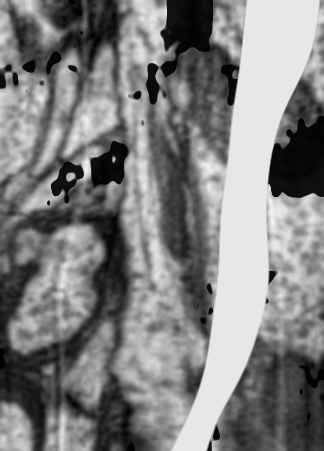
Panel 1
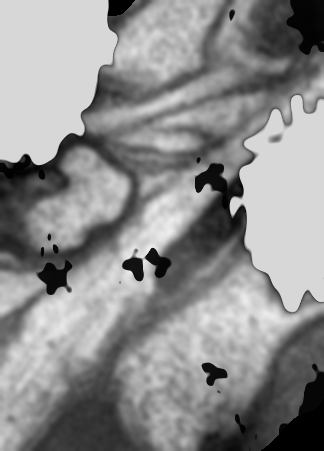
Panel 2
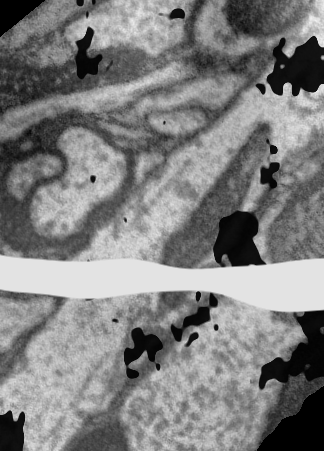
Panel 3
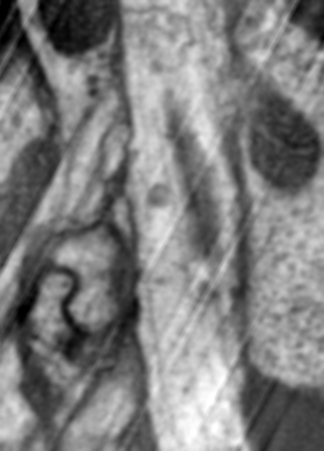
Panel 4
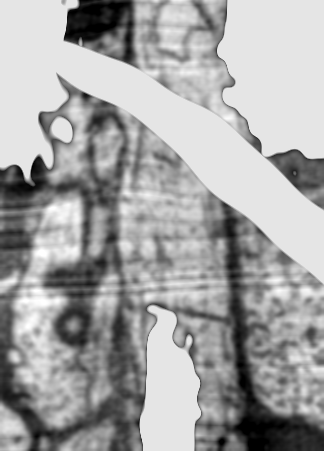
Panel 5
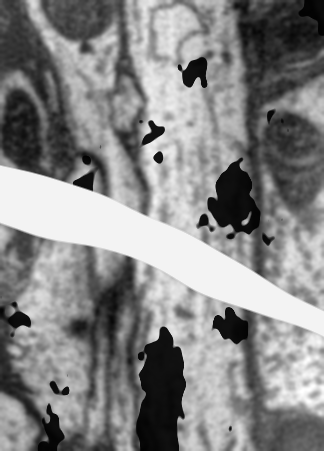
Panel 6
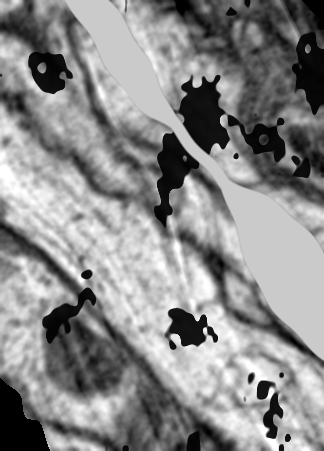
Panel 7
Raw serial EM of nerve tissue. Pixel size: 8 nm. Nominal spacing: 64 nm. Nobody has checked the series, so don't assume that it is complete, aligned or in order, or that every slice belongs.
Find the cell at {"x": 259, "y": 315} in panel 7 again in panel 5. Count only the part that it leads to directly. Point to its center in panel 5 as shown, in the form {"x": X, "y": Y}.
{"x": 109, "y": 142}

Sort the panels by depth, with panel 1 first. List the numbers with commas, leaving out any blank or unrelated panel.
1, 2, 3, 4, 5, 6, 7

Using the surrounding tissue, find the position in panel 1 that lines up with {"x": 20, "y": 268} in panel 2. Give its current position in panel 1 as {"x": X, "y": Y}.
{"x": 75, "y": 359}

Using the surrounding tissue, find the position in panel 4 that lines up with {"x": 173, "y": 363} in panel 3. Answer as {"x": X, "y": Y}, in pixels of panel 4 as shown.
{"x": 254, "y": 293}

